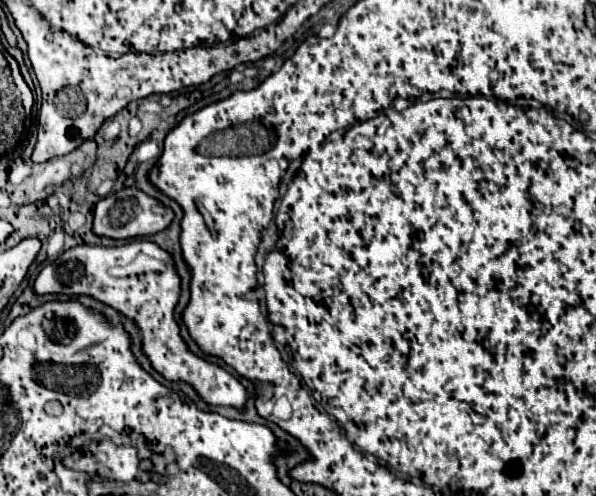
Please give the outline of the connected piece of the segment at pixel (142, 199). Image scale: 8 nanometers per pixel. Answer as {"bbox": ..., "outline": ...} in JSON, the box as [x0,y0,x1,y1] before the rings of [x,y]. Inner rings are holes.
{"bbox":[94,188,174,240],"outline":[[[122,188],[122,190],[102,198],[96,204],[96,210],[94,210],[94,234],[116,238],[116,240],[136,238],[136,236],[150,236],[150,234],[156,234],[156,232],[168,228],[172,218],[174,218],[172,208],[166,208],[156,198],[144,194],[138,188]]]}

